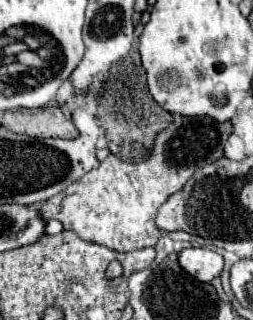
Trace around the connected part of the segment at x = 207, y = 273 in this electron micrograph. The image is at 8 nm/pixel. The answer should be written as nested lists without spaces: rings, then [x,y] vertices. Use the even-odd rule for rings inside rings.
[[[188,248],[180,252],[180,266],[194,276],[198,282],[212,282],[220,276],[224,268],[224,260],[218,252],[208,248]]]

